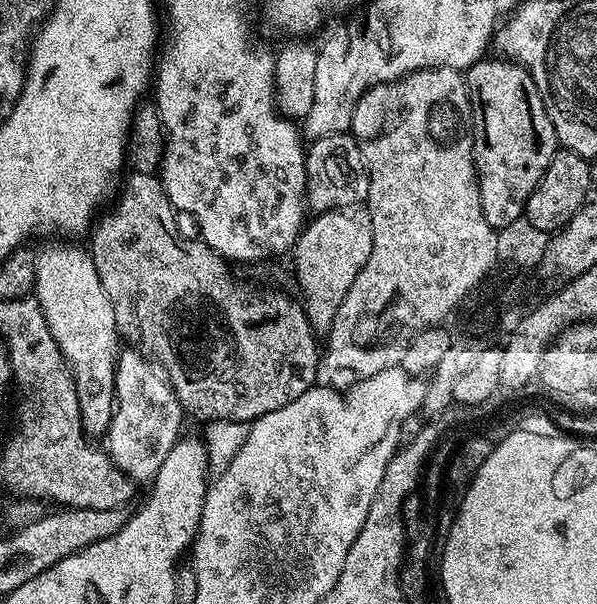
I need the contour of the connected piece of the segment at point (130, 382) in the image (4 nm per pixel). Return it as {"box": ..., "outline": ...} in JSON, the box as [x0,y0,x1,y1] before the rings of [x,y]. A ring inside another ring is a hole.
{"box":[104,351,184,482],"outline":[[[119,351],[114,370],[114,413],[104,433],[104,448],[113,464],[131,481],[150,482],[160,466],[164,466],[168,450],[183,435],[184,413],[165,371],[153,359],[138,352]]]}

